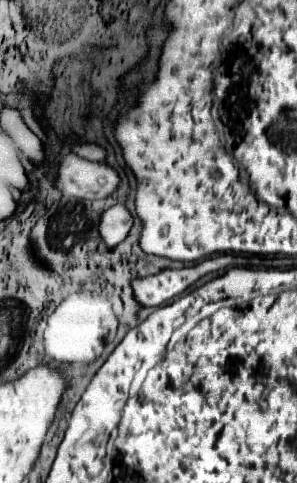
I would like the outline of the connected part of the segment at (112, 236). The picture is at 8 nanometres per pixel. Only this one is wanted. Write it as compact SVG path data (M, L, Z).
M116 204L104 212L100 234L104 242L112 248L118 246L122 240L126 240L126 236L132 230L132 224L134 224L134 216L130 214L130 210L124 204Z

